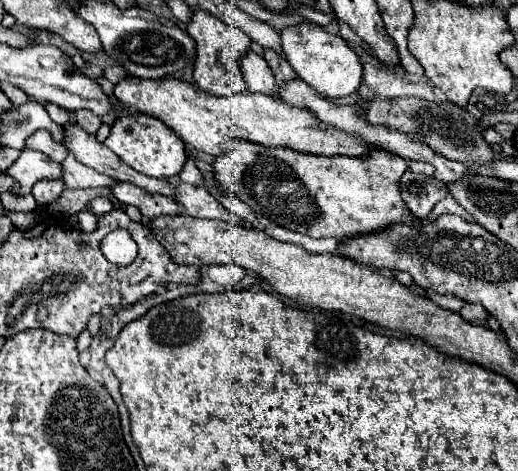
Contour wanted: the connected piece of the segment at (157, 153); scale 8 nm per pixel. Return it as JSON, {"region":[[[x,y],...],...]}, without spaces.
{"region":[[[141,112],[129,114],[125,118],[117,118],[111,126],[111,134],[105,140],[105,146],[111,152],[115,152],[127,166],[153,178],[177,176],[183,170],[183,164],[187,160],[185,144],[181,142],[181,138],[171,128],[167,128],[161,120]]]}

